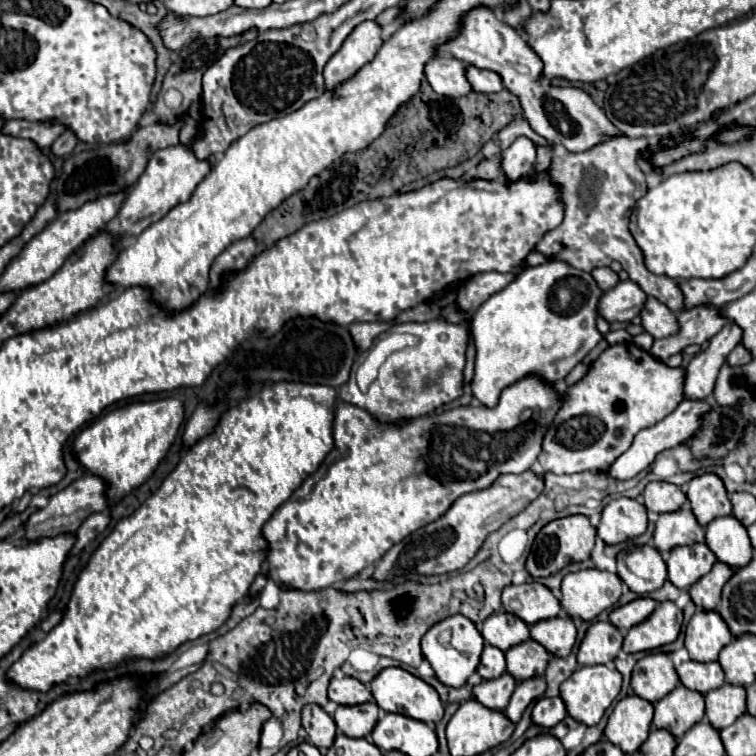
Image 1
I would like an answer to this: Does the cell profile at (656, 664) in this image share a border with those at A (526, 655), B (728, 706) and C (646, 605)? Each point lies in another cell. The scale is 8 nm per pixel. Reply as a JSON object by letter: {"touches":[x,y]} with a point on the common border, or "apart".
{"A":"apart","B":"apart","C":"apart"}

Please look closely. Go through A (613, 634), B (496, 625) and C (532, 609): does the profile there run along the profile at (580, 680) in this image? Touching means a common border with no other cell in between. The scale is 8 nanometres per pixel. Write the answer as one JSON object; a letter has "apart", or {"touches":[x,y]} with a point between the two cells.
{"A":{"touches":[596,664]},"B":"apart","C":"apart"}

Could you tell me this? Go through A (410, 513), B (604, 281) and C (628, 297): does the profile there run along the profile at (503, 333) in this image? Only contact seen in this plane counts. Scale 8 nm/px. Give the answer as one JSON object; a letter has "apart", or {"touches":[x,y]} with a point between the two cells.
{"A":{"touches":[516,381]},"B":{"touches":[596,282]},"C":{"touches":[598,303]}}

